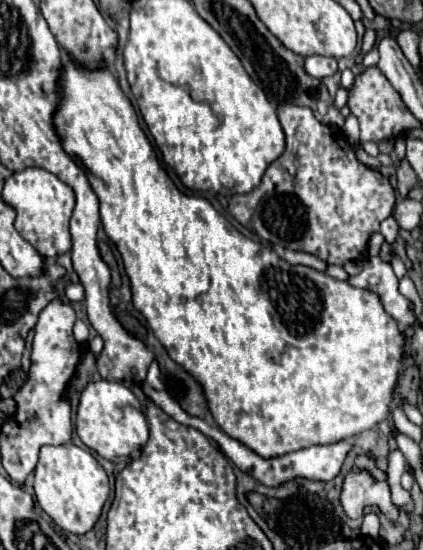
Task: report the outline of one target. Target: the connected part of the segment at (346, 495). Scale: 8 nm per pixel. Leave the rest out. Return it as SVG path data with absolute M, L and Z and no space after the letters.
M353 466L341 486L341 506L349 518L365 516L365 508L379 508L379 512L389 520L397 522L399 510L391 502L391 488L385 480L373 478L367 470Z

